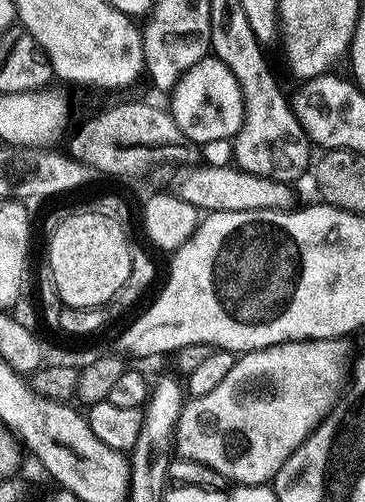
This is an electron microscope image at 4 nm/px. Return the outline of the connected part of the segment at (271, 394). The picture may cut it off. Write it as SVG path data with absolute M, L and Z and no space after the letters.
M317 339L311 341L284 341L278 345L272 345L266 349L252 349L250 353L242 353L236 358L227 371L227 379L223 379L214 390L202 392L202 397L197 397L184 402L184 409L176 425L175 449L179 454L190 457L193 461L198 461L201 465L206 465L209 469L214 469L221 477L226 477L230 483L237 485L264 485L272 482L276 472L283 467L283 463L290 460L296 454L298 446L309 438L314 426L318 424L322 417L329 412L331 402L334 400L333 384L337 381L337 357L333 354L334 342L329 339Z

